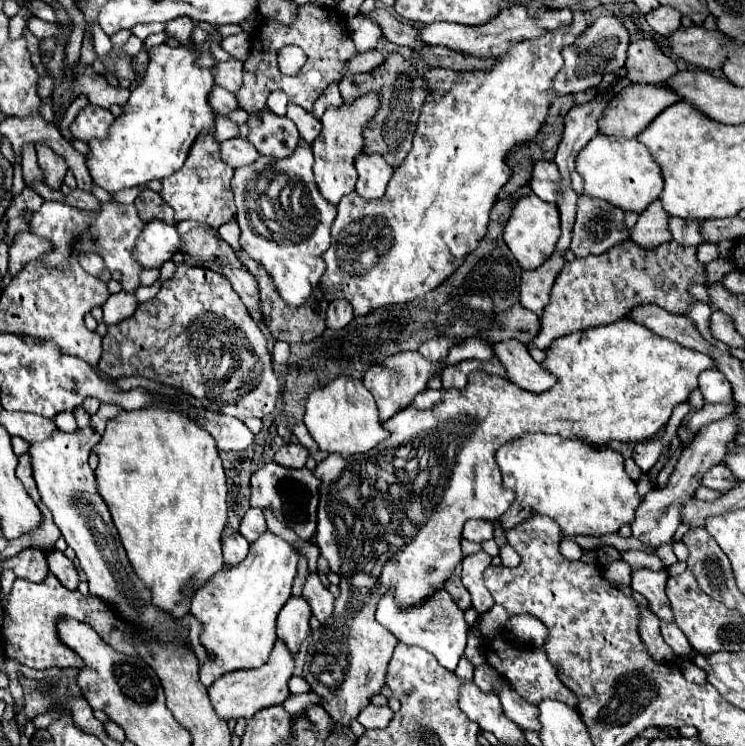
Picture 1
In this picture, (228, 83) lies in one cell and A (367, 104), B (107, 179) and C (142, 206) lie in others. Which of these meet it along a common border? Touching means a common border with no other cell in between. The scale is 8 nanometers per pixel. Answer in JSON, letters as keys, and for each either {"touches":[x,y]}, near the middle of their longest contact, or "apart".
{"A":"apart","B":{"touches":[214,75]},"C":"apart"}

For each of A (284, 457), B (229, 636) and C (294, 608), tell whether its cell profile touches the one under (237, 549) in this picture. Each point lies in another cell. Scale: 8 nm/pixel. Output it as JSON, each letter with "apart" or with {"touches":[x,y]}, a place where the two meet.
{"A":"apart","B":{"touches":[242,561]},"C":"apart"}

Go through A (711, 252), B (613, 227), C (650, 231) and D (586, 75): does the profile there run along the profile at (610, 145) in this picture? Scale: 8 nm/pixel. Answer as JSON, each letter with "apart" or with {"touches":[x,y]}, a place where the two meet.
{"A":"apart","B":{"touches":[605,200]},"C":{"touches":[648,205]},"D":"apart"}

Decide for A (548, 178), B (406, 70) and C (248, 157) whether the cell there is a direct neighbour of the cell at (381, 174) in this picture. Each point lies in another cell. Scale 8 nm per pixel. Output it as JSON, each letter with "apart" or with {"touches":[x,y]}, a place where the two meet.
{"A":"apart","B":{"touches":[380,155]},"C":"apart"}

